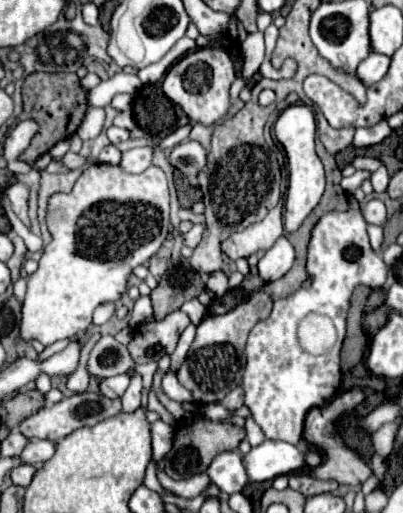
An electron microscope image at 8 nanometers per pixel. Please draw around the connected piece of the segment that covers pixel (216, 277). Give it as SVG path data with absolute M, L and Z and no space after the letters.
M222 270L212 272L212 274L208 276L208 282L206 282L206 292L208 292L212 298L220 298L220 296L226 294L226 290L228 290L228 276L226 276Z

